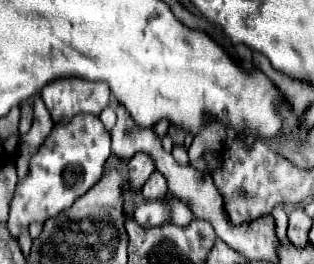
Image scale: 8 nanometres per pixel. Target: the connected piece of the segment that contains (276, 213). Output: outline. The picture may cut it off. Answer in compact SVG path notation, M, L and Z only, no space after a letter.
M280 204L280 206L276 206L276 208L272 210L272 216L274 216L274 220L276 220L276 232L278 232L278 238L280 238L280 242L285 247L289 247L291 243L288 239L288 236L286 236L286 226L288 226L288 214L286 214L284 206L282 206L282 204Z

